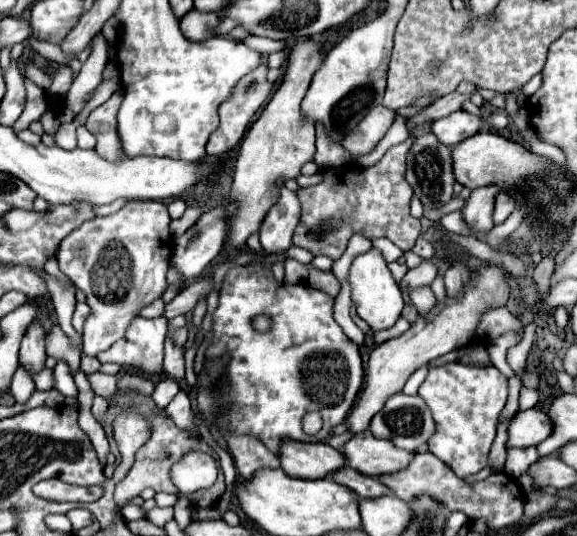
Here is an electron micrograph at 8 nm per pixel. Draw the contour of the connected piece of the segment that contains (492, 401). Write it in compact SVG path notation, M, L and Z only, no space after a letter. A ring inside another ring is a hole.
M457 361L431 367L419 387L435 421L435 435L427 441L429 451L447 463L461 479L487 467L487 457L495 439L497 419L507 403L507 377L495 367L465 367Z

